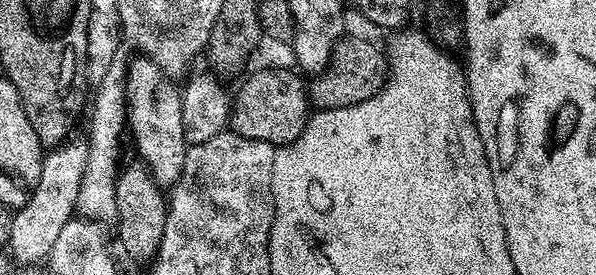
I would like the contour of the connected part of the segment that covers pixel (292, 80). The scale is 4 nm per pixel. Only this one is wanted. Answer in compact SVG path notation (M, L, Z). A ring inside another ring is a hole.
M276 66L269 70L256 70L241 84L240 91L235 91L231 99L228 118L231 133L250 140L266 140L277 148L293 142L300 135L310 117L310 99L308 86L303 82L305 79L292 70L279 70Z

